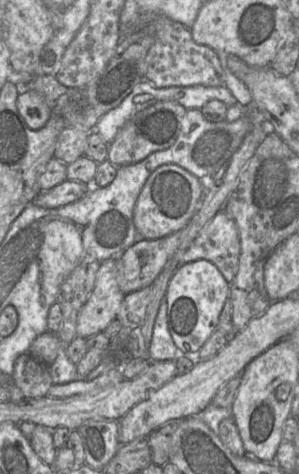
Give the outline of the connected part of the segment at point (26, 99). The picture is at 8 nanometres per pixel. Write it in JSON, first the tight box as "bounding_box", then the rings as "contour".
{"bounding_box":[16,89,53,130],"contour":[[[21,89],[16,106],[25,123],[32,130],[42,128],[53,116],[44,97],[35,90]]]}

